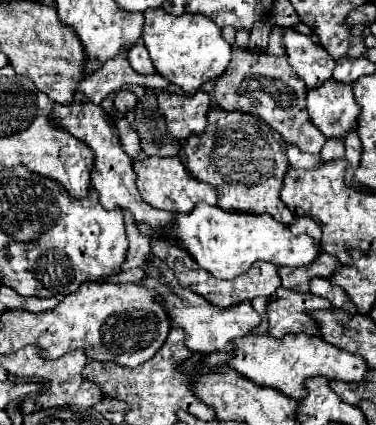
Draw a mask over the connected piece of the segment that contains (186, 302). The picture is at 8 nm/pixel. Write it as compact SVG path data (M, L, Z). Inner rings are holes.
M152 254L148 256L148 260L152 260L158 268L162 268L164 274L162 274L162 278L146 276L142 280L142 284L158 294L158 300L162 300L162 304L166 306L166 312L172 314L172 326L180 326L186 332L186 346L190 350L194 350L194 352L214 352L214 350L232 352L236 338L252 334L254 328L258 328L258 312L252 308L250 302L242 302L242 304L236 304L230 308L218 308L218 306L210 304L206 298L202 298L200 294L194 294L192 290L186 290L184 286L180 286L178 280L174 278L174 274L170 274L170 270L166 270L164 262L158 262L156 258L152 258Z

